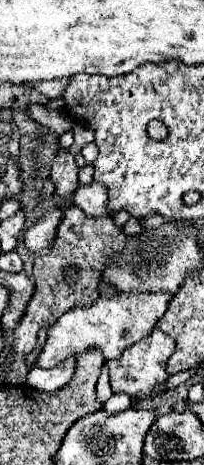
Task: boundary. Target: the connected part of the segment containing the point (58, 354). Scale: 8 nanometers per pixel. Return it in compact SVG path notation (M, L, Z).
M117 293L115 297L99 297L91 307L67 311L67 315L53 325L53 331L47 333L47 343L43 345L35 367L51 369L65 357L79 355L91 347L99 347L105 359L117 359L123 349L143 339L155 327L155 323L163 317L171 297L173 295L163 293Z

